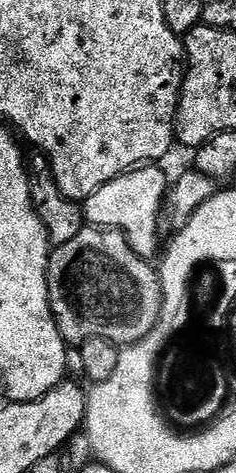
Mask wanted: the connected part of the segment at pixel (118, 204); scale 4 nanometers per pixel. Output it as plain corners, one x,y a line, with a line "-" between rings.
158,164
140,165
129,173
122,173
117,179
105,183
93,195
82,202
86,224
100,229
118,229
125,235
129,247
137,256
144,259
154,258
159,249
159,217
164,216
165,202
169,188
169,177
159,170

